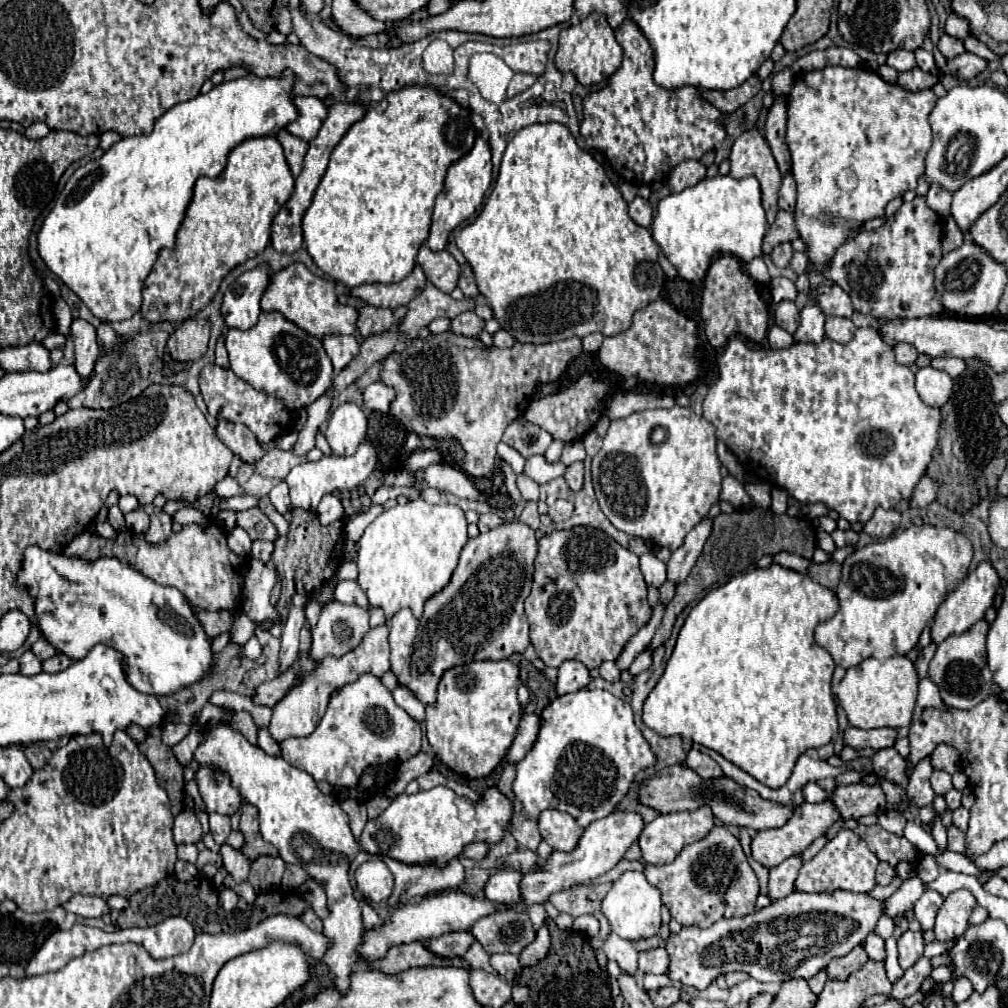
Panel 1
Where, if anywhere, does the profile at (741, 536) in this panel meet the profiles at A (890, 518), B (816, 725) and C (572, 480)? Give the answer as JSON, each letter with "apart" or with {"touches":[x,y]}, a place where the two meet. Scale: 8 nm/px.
{"A":"apart","B":{"touches":[706,593]},"C":"apart"}

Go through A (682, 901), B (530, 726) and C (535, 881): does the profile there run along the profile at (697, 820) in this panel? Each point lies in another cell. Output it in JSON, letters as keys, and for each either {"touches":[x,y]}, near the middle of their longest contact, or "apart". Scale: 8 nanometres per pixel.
{"A":{"touches":[680,851]},"B":"apart","C":{"touches":[641,832]}}

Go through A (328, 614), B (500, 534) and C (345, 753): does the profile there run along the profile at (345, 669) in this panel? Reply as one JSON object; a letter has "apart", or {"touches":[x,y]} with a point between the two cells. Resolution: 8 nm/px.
{"A":{"touches":[345,652]},"B":{"touches":[389,645]},"C":{"touches":[314,729]}}

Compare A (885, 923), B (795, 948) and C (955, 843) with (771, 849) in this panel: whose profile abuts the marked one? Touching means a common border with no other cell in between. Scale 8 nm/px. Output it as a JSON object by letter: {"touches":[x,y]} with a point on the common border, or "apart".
{"A":"apart","B":"apart","C":"apart"}

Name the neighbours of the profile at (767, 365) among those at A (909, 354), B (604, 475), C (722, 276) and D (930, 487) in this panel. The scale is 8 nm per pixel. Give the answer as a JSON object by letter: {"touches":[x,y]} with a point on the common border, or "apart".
{"A":{"touches":[897,360]},"B":{"touches":[712,425]},"C":{"touches":[742,336]},"D":{"touches":[916,485]}}

